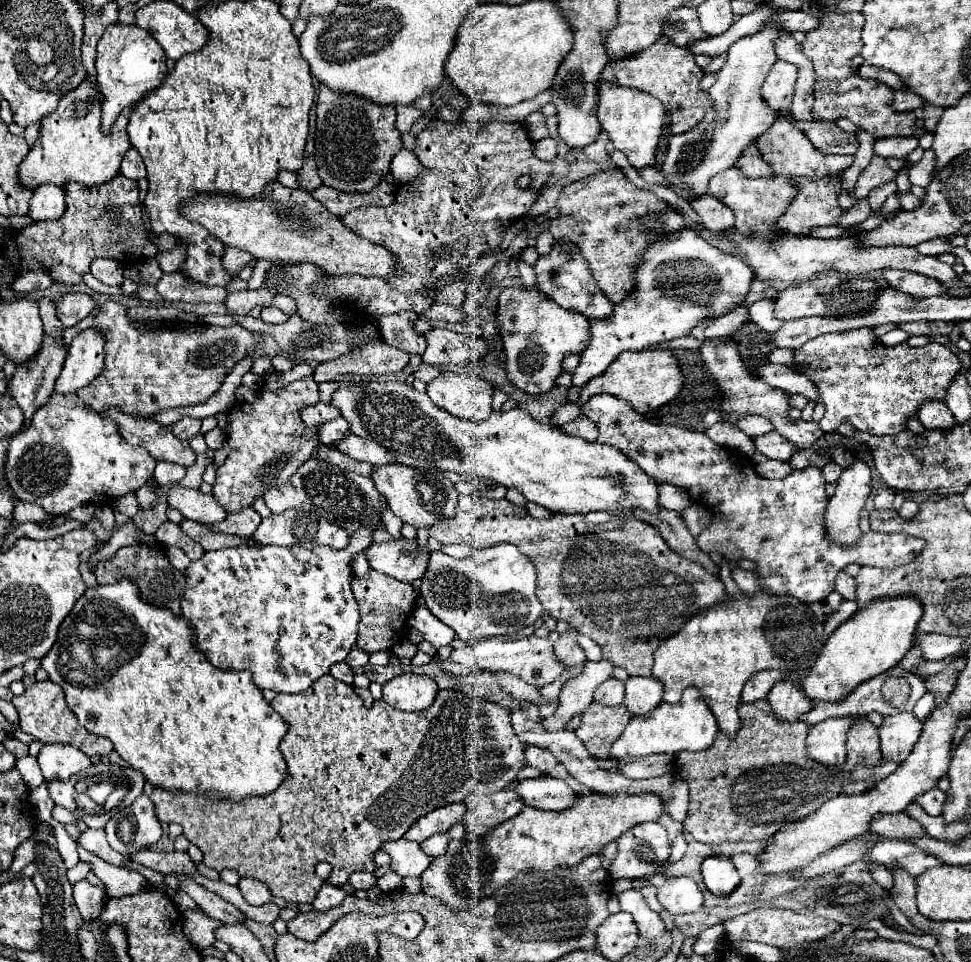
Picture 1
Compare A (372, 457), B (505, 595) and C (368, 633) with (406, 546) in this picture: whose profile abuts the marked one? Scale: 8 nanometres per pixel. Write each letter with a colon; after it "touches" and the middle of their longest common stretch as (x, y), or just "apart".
A: apart
B: touches (427, 566)
C: touches (390, 576)

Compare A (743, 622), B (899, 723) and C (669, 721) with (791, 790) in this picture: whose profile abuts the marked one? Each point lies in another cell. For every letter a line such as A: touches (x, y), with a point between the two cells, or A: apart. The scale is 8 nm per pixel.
A: touches (740, 724)
B: touches (879, 745)
C: touches (698, 750)

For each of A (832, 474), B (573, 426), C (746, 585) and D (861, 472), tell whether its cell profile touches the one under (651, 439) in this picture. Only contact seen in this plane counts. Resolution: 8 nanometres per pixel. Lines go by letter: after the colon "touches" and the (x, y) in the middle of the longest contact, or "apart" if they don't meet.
A: touches (823, 476)
B: touches (595, 424)
C: touches (758, 580)
D: touches (833, 539)

